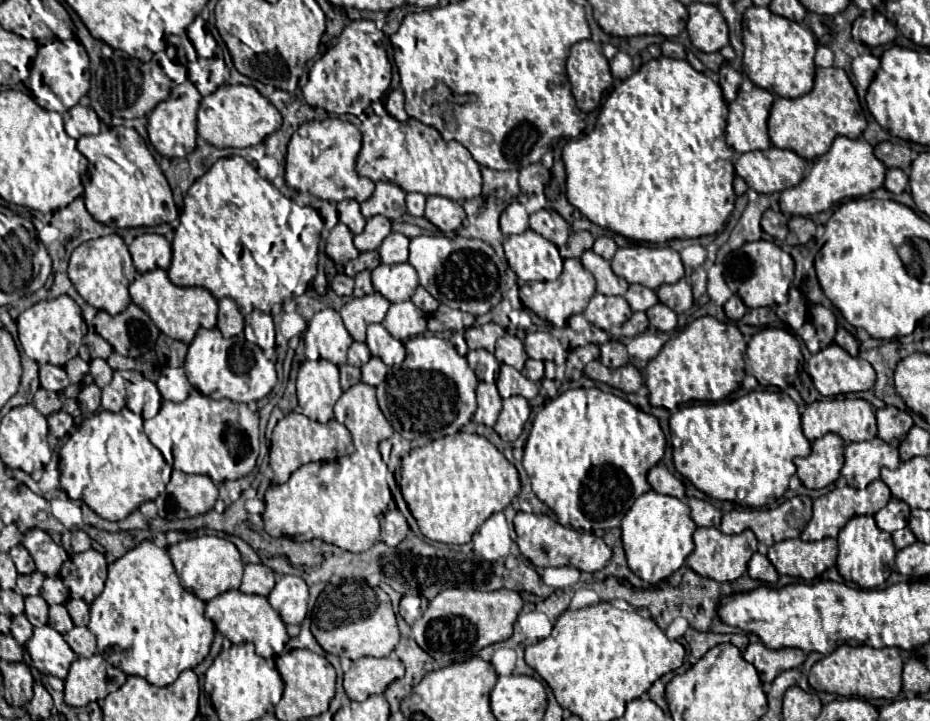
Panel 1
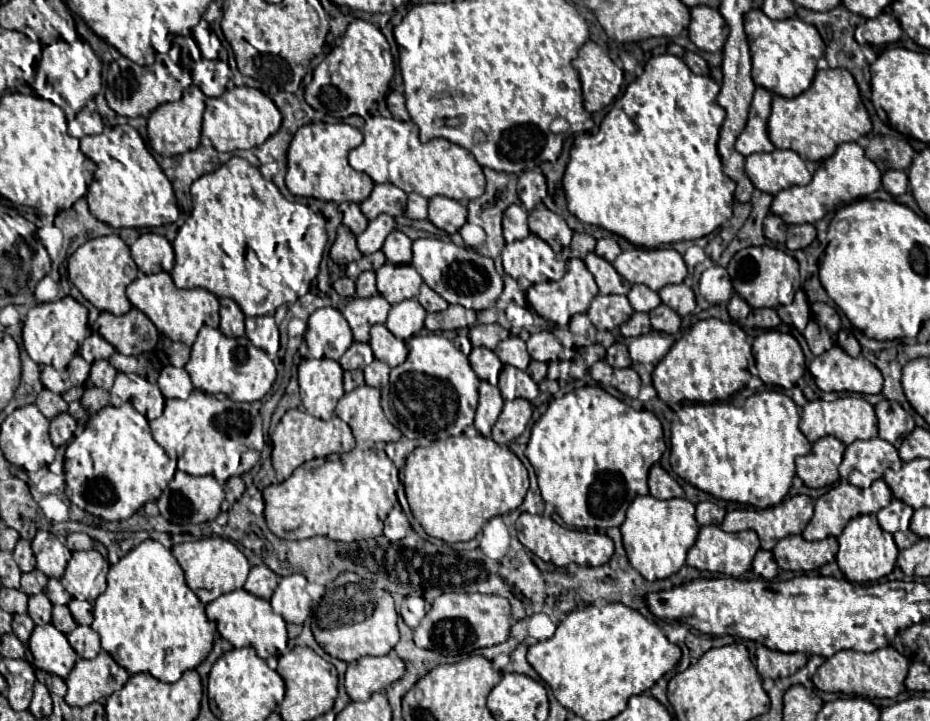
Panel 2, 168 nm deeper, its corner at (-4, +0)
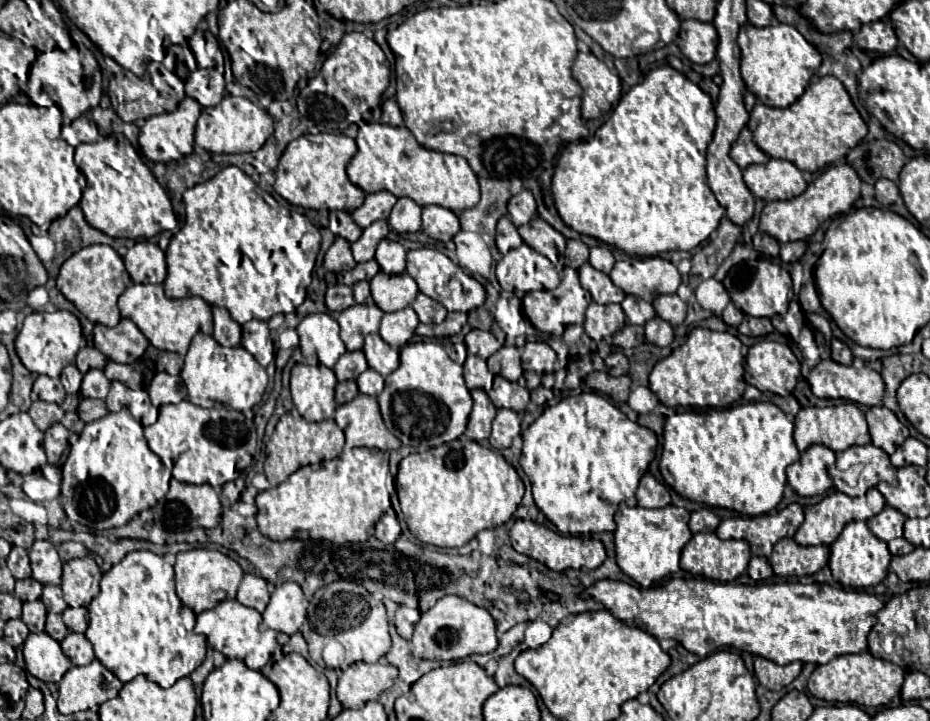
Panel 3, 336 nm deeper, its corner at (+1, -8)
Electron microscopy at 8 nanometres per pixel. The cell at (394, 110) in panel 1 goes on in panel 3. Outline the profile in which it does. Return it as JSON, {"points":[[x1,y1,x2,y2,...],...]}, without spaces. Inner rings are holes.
{"points":[[387,99,381,104,382,122,390,126,402,126,402,113,395,99]]}

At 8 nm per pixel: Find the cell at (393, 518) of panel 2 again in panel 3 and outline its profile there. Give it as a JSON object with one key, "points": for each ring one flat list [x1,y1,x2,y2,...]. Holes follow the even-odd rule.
{"points":[[390,510,378,520,378,524,376,524,376,538,380,542,384,542,384,544,392,544,392,542,396,542,398,536,400,536,400,524,396,520,394,510]]}

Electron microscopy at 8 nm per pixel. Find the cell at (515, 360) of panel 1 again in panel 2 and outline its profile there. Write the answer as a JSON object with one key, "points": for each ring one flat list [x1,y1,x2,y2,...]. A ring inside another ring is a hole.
{"points":[[509,336,507,340,499,342,499,346,495,348,495,354,499,356,499,360,503,364,511,364,519,370,525,370,531,362,531,356,527,352,525,342,519,336]]}

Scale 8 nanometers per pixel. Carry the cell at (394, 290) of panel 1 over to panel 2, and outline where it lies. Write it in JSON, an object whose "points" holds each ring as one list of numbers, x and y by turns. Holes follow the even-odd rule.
{"points":[[383,264,377,270,377,290,389,304,397,304,407,298,415,298,419,294,421,276,411,264]]}

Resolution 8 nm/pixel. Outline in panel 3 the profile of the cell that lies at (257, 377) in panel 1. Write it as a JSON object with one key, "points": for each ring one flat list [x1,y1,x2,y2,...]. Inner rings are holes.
{"points":[[198,332,192,340,188,354,184,356,184,366,180,376,186,384,190,402,214,400,234,410,250,410,252,406,256,406,262,400,268,384,266,370,242,346,224,348,212,336,202,332]]}

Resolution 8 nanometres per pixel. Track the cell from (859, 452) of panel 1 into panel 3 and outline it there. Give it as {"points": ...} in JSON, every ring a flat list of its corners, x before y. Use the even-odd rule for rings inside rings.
{"points":[[868,444,868,446,852,446,846,452,836,454,835,464,829,468,829,473,834,483,837,479,846,483,834,484,834,486,838,488,838,491,844,492,848,496,864,496,866,490,874,488,878,482,896,484,896,468,890,464,888,454,884,450,872,446,872,444]]}

